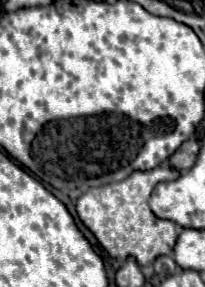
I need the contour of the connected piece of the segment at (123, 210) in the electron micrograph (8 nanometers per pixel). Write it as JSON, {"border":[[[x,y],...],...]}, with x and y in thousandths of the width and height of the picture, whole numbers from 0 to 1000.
{"border":[[[800,568],[732,596],[654,596],[566,638],[439,652],[371,707],[380,756],[556,902],[615,902],[644,889],[673,923],[702,930],[771,889],[839,889],[849,847],[868,833],[868,784],[820,763],[771,763],[732,728],[732,679],[761,638],[859,624],[868,610],[878,596],[859,596],[829,568]]]}

